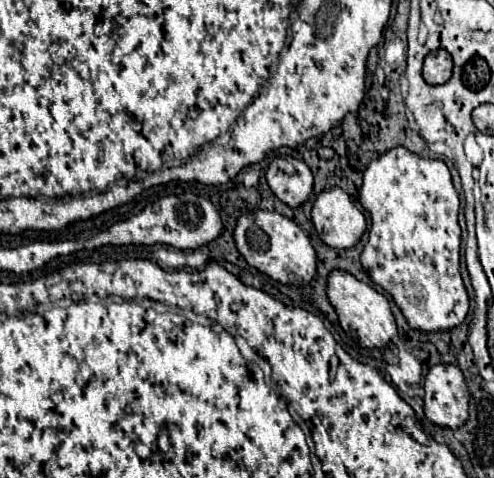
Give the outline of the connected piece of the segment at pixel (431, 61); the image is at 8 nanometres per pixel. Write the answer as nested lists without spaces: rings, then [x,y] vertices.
[[[445,49],[431,51],[423,63],[423,79],[429,85],[443,85],[451,79],[451,69],[453,69],[451,55]]]

